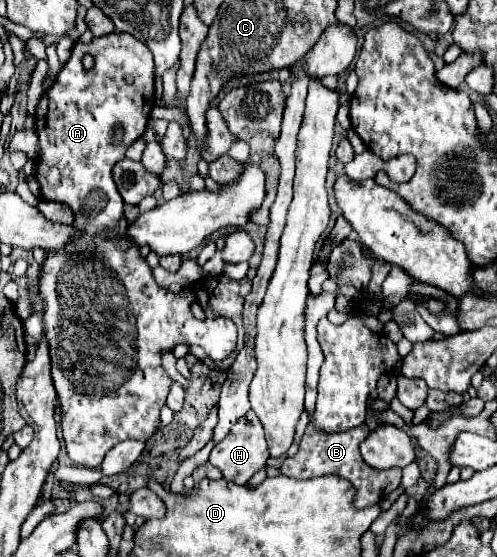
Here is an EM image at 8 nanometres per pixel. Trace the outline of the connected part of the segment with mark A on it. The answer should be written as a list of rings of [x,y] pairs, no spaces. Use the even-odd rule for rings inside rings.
[[[112,32],[108,36],[94,38],[90,44],[76,42],[72,48],[70,60],[62,66],[62,70],[56,76],[56,82],[50,90],[46,90],[36,106],[36,134],[38,134],[38,156],[36,156],[36,180],[42,190],[42,200],[68,204],[76,216],[74,224],[84,234],[94,234],[94,230],[102,230],[104,226],[110,226],[112,230],[122,230],[126,226],[124,218],[124,200],[116,190],[116,184],[112,180],[112,168],[116,162],[126,158],[126,150],[144,134],[150,118],[150,110],[154,106],[154,62],[150,48],[138,38],[132,38],[130,34]],[[92,54],[96,64],[92,70],[82,68],[82,56]],[[116,124],[122,124],[126,134],[120,146],[112,146],[112,130]],[[50,166],[60,168],[62,172],[62,184],[56,190],[48,190],[44,176]]]

